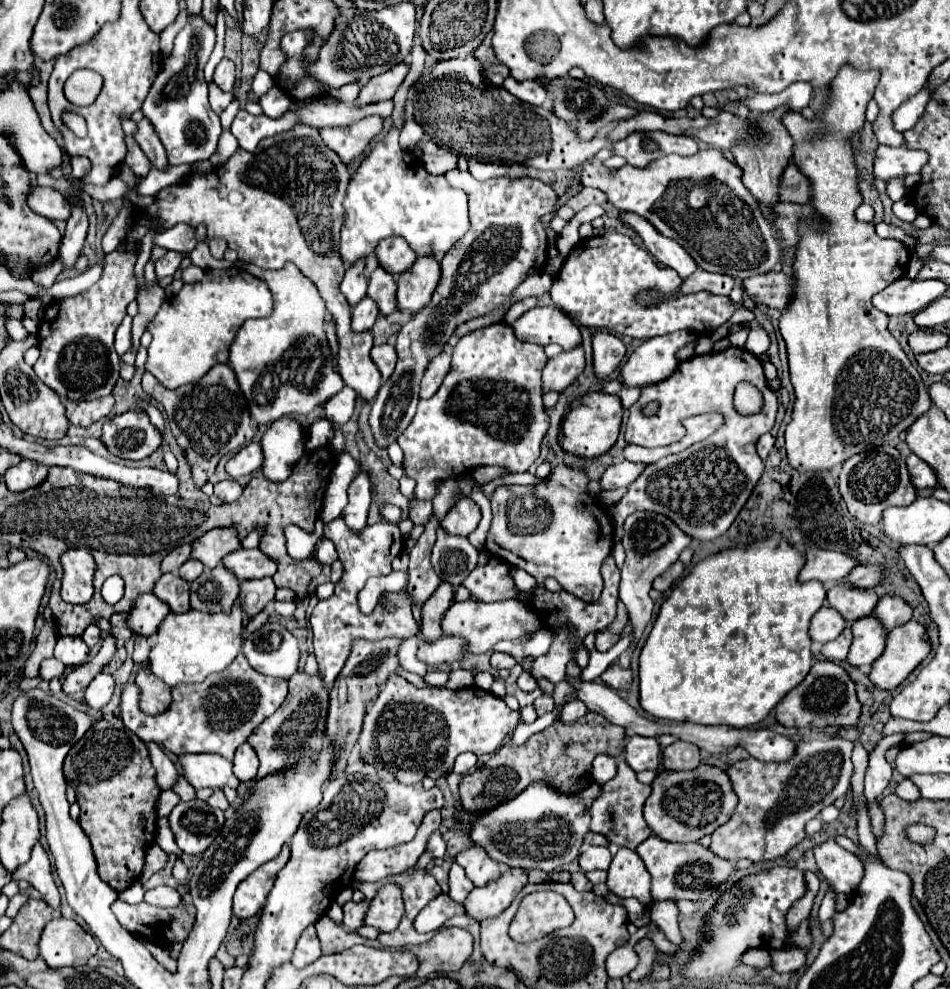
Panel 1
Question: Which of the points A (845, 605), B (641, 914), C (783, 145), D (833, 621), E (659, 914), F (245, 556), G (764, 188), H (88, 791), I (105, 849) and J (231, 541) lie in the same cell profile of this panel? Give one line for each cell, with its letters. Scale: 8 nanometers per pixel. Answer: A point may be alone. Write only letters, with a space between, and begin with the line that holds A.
A
B
C G
D
E
F
H I
J

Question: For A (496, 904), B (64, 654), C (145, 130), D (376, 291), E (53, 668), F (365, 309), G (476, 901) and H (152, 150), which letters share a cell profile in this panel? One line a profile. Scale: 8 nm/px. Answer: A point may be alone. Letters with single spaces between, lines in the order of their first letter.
A G
B
C H
D
E
F

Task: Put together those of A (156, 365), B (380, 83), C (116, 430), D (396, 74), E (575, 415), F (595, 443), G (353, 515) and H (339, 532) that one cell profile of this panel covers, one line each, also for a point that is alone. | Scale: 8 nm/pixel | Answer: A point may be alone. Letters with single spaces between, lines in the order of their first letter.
A
B D
C
E F
G
H

